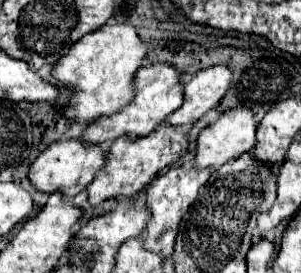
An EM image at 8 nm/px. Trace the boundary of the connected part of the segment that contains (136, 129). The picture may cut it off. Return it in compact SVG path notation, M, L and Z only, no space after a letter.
M155 63L149 67L141 67L135 73L133 79L133 89L135 95L133 99L117 113L113 115L103 115L101 119L93 121L87 125L87 129L81 133L81 143L87 145L103 145L107 141L115 141L117 137L127 135L131 141L149 135L167 115L171 115L179 105L181 105L181 83L179 83L179 73L167 65L167 63Z

